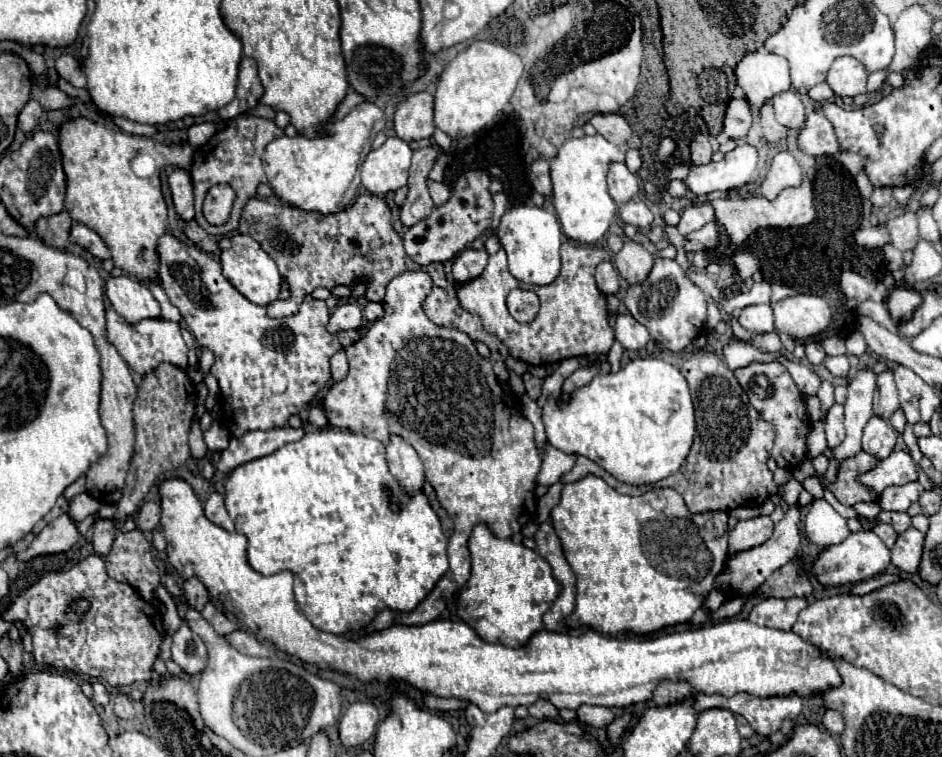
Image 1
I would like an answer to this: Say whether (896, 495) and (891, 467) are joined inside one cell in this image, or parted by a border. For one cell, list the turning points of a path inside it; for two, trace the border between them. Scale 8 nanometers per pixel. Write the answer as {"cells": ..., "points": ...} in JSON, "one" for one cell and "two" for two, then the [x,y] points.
{"cells":"two","points":[[878,495],[881,495],[881,492],[883,492],[885,488],[891,486],[902,486],[903,484],[908,484],[909,482],[918,480]]}

